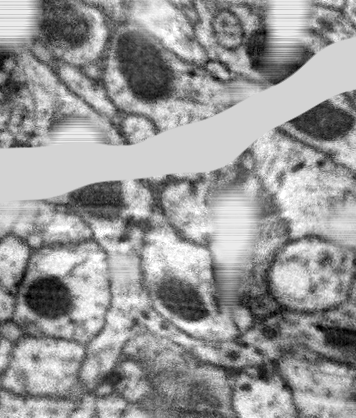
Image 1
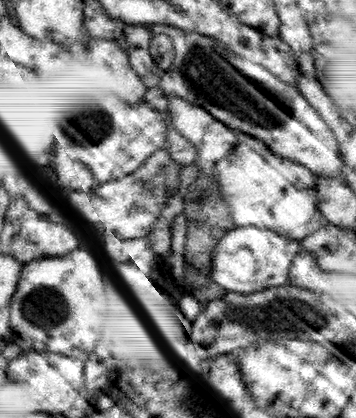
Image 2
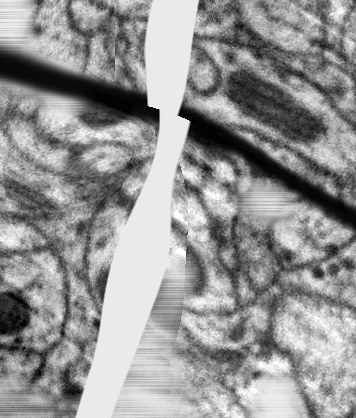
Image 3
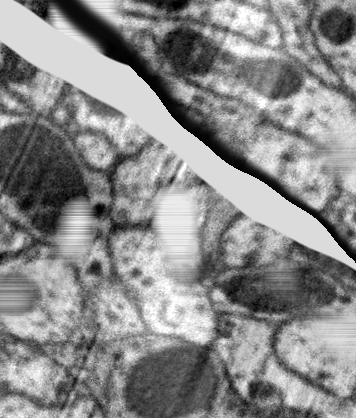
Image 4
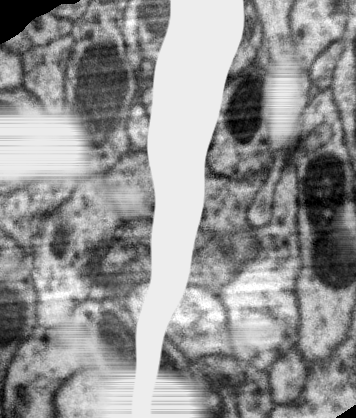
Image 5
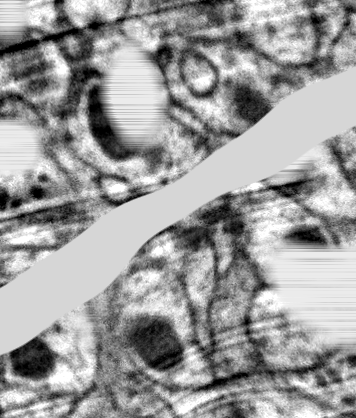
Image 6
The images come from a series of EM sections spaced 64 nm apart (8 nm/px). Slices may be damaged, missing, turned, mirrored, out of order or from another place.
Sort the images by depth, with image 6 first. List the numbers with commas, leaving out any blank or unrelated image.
6, 3, 1, 2, 5, 4

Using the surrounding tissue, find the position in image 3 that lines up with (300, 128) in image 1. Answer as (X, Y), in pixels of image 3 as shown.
(279, 133)

